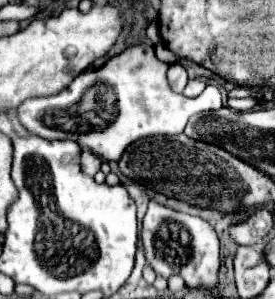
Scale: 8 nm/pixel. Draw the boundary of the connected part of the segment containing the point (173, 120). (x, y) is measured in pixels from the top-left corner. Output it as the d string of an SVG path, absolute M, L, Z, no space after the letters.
M136 44L102 68L76 76L62 92L26 100L18 106L18 116L36 136L72 140L108 162L118 162L132 142L146 136L178 136L194 114L222 108L222 94L216 86L206 86L200 96L186 98L170 90L166 72L168 64L156 58L152 46Z

